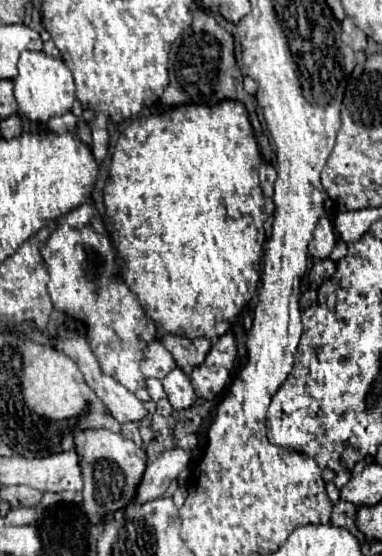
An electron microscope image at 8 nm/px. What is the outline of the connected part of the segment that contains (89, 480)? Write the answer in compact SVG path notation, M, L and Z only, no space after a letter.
M90 429L82 431L74 437L76 451L80 453L80 467L84 475L84 511L90 521L100 521L104 517L124 513L128 505L134 503L136 489L146 471L146 451L138 447L134 441L122 437L120 433L112 433L108 429Z

